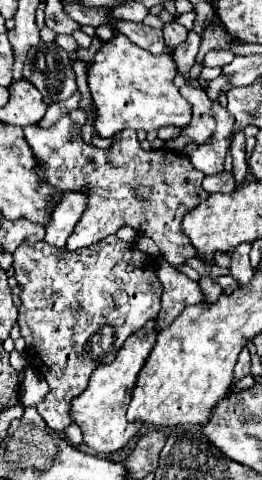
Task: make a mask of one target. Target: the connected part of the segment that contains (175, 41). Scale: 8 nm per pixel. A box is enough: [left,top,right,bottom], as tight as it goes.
[163,21,189,47]

